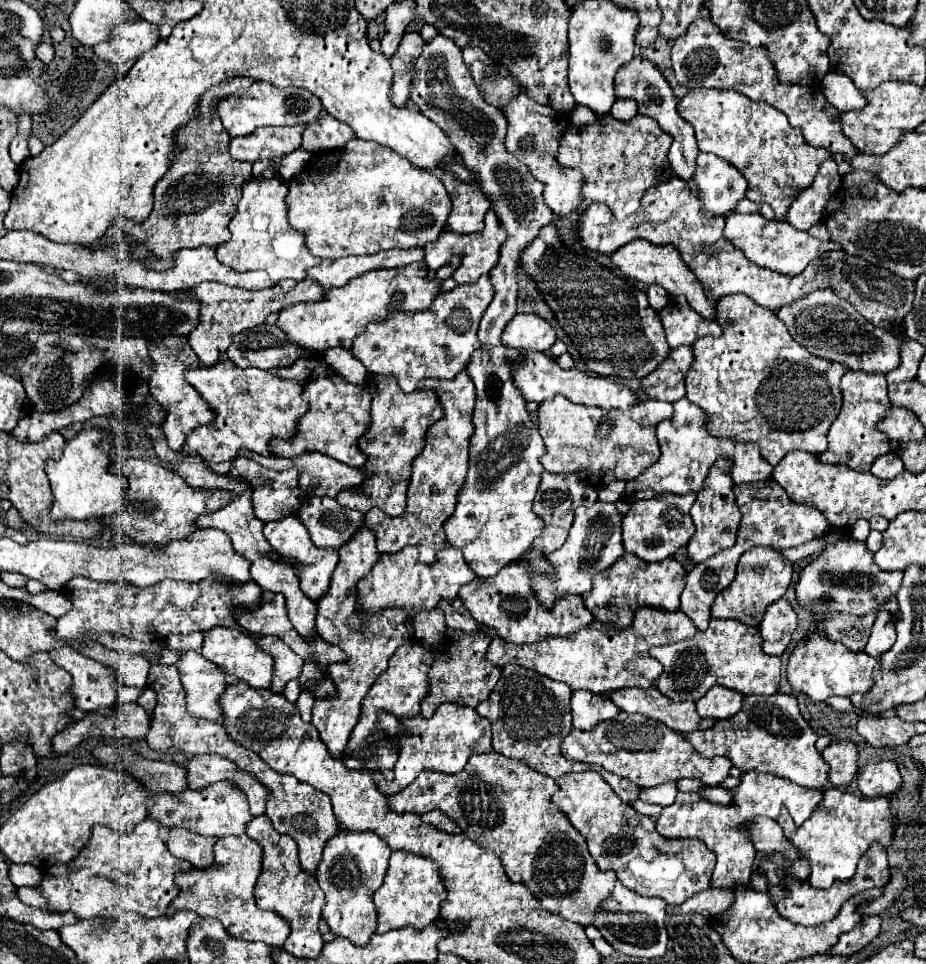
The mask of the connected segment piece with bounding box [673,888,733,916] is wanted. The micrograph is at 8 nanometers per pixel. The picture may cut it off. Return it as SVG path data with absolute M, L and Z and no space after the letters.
M707 888L705 892L695 894L693 898L689 898L687 904L677 906L673 912L701 912L703 916L713 916L715 912L721 912L723 908L727 908L733 902L733 894L731 890L715 890L715 888Z

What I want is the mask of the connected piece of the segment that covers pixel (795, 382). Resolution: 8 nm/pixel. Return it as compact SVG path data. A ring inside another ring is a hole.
M729 294L717 300L717 322L723 328L723 336L703 336L693 348L693 364L685 376L687 400L697 404L707 414L707 428L711 436L723 436L731 440L749 440L759 444L761 456L777 466L789 450L805 450L821 454L827 448L827 430L841 410L841 376L849 372L843 364L829 362L825 358L809 354L801 348L785 324L775 312L753 304L749 296Z

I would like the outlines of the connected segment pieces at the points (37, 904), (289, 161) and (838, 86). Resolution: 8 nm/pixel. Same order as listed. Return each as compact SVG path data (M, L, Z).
M23 886L23 888L17 890L17 894L19 894L19 898L21 898L25 904L29 904L29 906L33 906L33 908L41 908L41 910L53 912L53 908L49 908L45 896L41 894L41 890L39 890L37 886Z
M299 148L297 152L285 156L285 158L281 160L281 164L279 164L279 174L281 174L281 178L291 180L291 178L297 176L299 172L303 172L305 164L309 162L309 158L311 158L311 152L303 150L303 148Z
M829 72L821 82L825 98L841 112L861 110L865 106L865 94L855 88L849 76L839 72Z

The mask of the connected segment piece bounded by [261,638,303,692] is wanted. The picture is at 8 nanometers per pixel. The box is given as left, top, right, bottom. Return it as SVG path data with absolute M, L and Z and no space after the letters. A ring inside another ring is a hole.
M261 638L261 646L275 658L275 674L273 674L273 692L283 692L289 680L299 678L303 668L303 658L297 656L289 646L285 646L277 638Z

